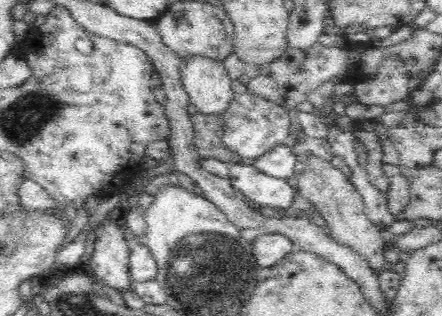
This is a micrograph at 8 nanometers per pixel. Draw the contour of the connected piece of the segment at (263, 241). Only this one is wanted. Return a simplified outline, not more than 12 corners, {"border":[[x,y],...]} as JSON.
{"border":[[279,232],[252,245],[258,269],[276,266],[296,248]]}

